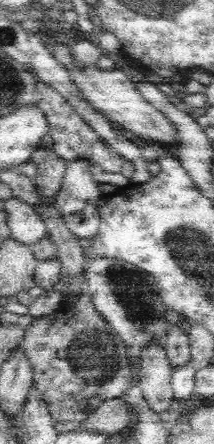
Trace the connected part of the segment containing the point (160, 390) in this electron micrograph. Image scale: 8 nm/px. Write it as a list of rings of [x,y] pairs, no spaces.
[[[153,340],[141,352],[139,364],[139,386],[144,399],[155,414],[163,414],[175,405],[171,386],[172,366],[164,347]]]

